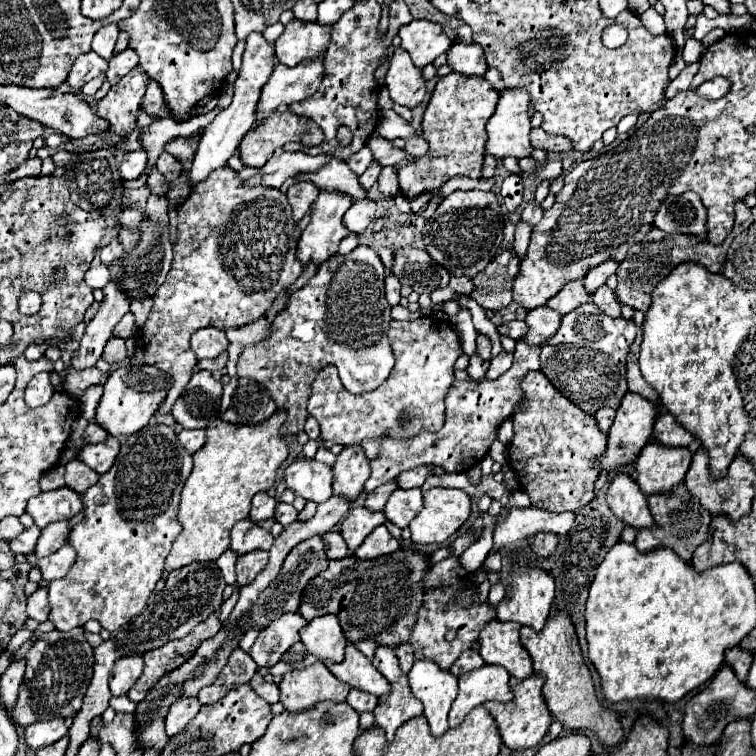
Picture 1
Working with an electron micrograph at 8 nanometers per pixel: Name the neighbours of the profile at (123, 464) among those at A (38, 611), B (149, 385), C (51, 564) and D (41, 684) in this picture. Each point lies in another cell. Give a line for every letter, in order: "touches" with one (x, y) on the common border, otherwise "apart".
A: touches (49, 602)
B: touches (136, 431)
C: touches (72, 565)
D: touches (70, 629)

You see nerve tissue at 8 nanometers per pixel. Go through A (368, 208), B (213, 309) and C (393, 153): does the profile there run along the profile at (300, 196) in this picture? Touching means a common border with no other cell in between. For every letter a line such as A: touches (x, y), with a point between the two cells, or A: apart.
A: apart
B: touches (290, 208)
C: apart

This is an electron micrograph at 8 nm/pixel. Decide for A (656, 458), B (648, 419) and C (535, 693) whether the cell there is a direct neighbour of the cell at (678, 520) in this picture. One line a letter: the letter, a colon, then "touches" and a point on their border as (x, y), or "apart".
A: touches (666, 491)
B: apart
C: apart

